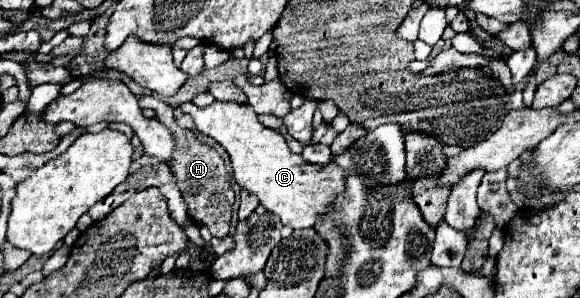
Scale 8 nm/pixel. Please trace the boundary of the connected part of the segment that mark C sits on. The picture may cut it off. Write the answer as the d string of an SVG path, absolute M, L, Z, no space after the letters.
M214 101L208 107L196 107L192 102L186 102L179 108L194 119L194 125L202 135L212 137L226 149L236 183L248 193L256 195L266 211L278 215L282 223L292 229L314 227L318 219L332 211L336 197L346 191L344 169L336 167L334 163L324 167L312 165L306 163L302 155L294 155L278 131L272 131L258 121L258 115L250 105Z

